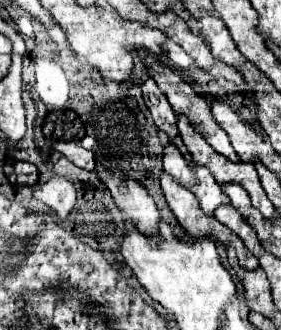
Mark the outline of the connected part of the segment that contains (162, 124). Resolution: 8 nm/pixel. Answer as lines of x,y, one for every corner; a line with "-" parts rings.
147,78
141,88
143,88
145,104
147,104
147,108
149,108
151,116
153,116
153,120
155,120
157,128
163,130
163,132
167,132
169,140
171,140
179,150
183,150
185,144
181,142
179,132
177,132
177,124
175,124
175,122
177,122
177,114
171,110
165,94
157,88
157,84
155,84
153,78

